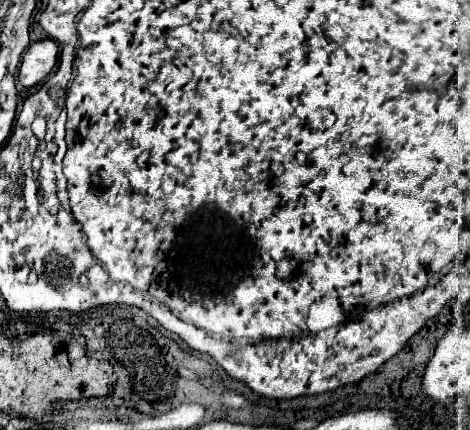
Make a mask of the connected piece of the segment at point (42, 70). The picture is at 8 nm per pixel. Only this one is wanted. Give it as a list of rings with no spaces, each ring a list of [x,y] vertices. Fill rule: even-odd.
[[[38,40],[28,46],[20,64],[20,82],[30,88],[44,80],[54,68],[58,58],[58,46],[54,40]]]

